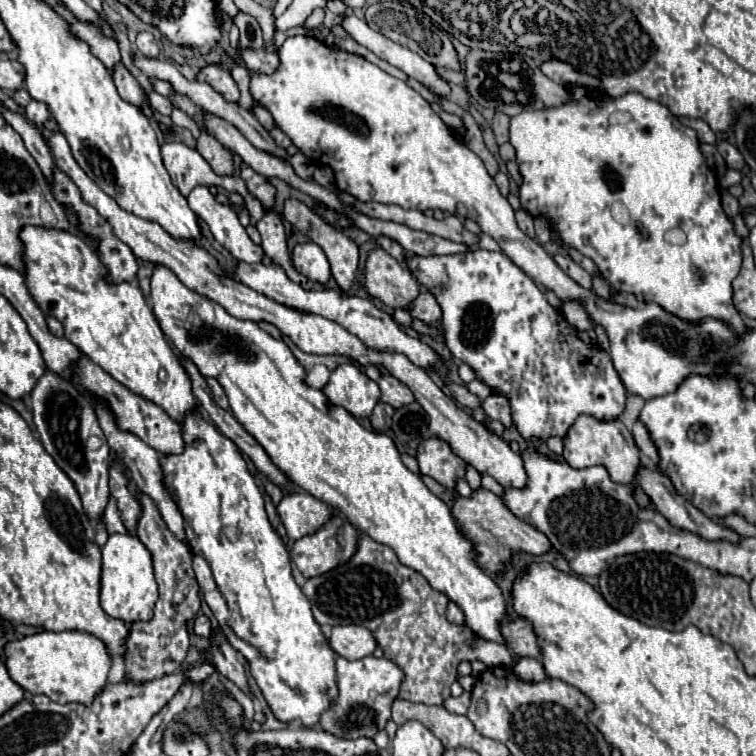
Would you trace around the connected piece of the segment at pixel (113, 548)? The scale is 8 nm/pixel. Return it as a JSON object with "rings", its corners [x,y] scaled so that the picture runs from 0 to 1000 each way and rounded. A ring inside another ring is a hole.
{"rings":[[[148,706],[135,725],[135,783],[132,796],[143,815],[169,825],[198,820],[209,794],[209,772],[201,751],[201,733],[180,706]]]}

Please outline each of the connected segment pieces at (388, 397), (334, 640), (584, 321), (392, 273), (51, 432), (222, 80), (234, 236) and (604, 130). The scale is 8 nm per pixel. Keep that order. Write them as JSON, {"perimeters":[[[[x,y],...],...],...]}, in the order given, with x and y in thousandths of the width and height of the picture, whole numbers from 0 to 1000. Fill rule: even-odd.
{"perimeters":[[[[513,492],[505,495],[505,500],[500,503],[500,511],[505,516],[503,529],[516,534],[519,540],[532,540],[532,537],[548,532],[548,521],[542,519],[542,513],[537,508],[532,508],[526,500],[521,500],[519,495],[513,495]]],[[[460,825],[460,828],[442,828],[437,841],[439,860],[458,870],[458,873],[476,873],[481,868],[489,868],[497,857],[495,841],[481,828]]],[[[746,399],[743,402],[743,418],[751,423],[751,429],[757,429],[762,437],[778,437],[786,434],[786,429],[780,426],[775,410],[765,402],[765,399]]],[[[497,328],[487,336],[481,362],[484,386],[521,410],[542,410],[545,399],[556,389],[556,376],[542,357],[537,357],[534,349],[521,344],[505,328]]],[[[61,489],[48,511],[40,519],[42,529],[42,545],[45,545],[45,561],[53,574],[53,582],[61,593],[61,598],[71,606],[71,611],[95,632],[101,640],[101,648],[108,659],[111,675],[119,688],[132,688],[143,664],[143,614],[146,614],[146,593],[140,587],[140,579],[130,563],[130,553],[124,548],[124,540],[119,537],[116,526],[111,526],[98,508],[79,500],[74,492]],[[119,577],[130,577],[135,582],[135,590],[130,595],[119,595],[114,590],[114,582]]],[[[283,85],[272,87],[272,90],[262,98],[262,106],[275,108],[278,114],[283,114],[283,119],[288,119],[288,122],[291,122],[299,132],[304,132],[304,135],[315,135],[315,130],[317,130],[317,119],[315,119],[312,108],[307,106],[307,101],[304,101],[299,93],[294,93],[294,90],[283,87]]],[[[259,246],[249,259],[251,275],[278,299],[286,320],[291,320],[315,347],[347,347],[349,331],[336,323],[315,291],[315,283],[278,257],[272,246]]],[[[759,114],[757,119],[759,119],[759,135],[757,138],[749,138],[749,140],[741,140],[741,143],[733,143],[733,146],[690,148],[690,151],[683,151],[677,156],[675,190],[683,198],[683,214],[685,214],[688,233],[690,233],[690,243],[685,246],[690,275],[696,280],[701,280],[704,286],[720,286],[728,296],[733,296],[735,304],[730,304],[730,315],[743,317],[749,325],[757,325],[765,333],[770,333],[772,339],[783,341],[788,347],[794,362],[807,373],[807,378],[812,384],[836,386],[847,399],[868,399],[878,410],[897,415],[899,421],[905,421],[910,426],[921,426],[931,418],[960,421],[968,431],[976,431],[976,437],[981,437],[981,431],[987,431],[987,429],[968,402],[968,370],[976,365],[976,357],[979,357],[979,349],[981,349],[981,336],[979,336],[979,320],[981,317],[974,312],[968,291],[955,278],[950,241],[947,241],[947,233],[942,230],[942,225],[934,220],[934,212],[926,201],[926,188],[921,183],[921,175],[915,169],[899,164],[894,159],[894,153],[889,153],[886,146],[881,146],[881,140],[876,140],[865,132],[854,132],[854,130],[849,130],[849,124],[833,122],[823,130],[807,132],[807,135],[791,135],[788,119],[783,119],[783,116]],[[889,302],[899,302],[907,310],[905,323],[884,320],[881,310]]]]}

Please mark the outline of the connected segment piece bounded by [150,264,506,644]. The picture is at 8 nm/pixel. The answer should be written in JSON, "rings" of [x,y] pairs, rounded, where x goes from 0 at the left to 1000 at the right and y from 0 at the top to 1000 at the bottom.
{"rings":[[[214,349],[204,352],[198,378],[204,418],[214,439],[225,447],[230,463],[246,468],[246,474],[262,484],[267,497],[280,497],[294,508],[310,553],[325,566],[328,574],[341,582],[357,608],[376,627],[381,627],[392,643],[423,664],[444,672],[474,704],[487,706],[497,717],[519,725],[526,741],[534,749],[553,754],[574,780],[593,786],[593,791],[614,807],[616,828],[630,841],[667,852],[664,839],[659,839],[659,828],[669,815],[669,796],[661,778],[627,743],[627,725],[622,722],[622,714],[611,712],[611,704],[606,701],[593,667],[574,656],[556,635],[556,630],[532,614],[529,598],[524,595],[519,579],[505,571],[484,569],[463,545],[434,534],[426,516],[410,513],[402,505],[405,489],[394,481],[384,460],[373,450],[362,450],[357,442],[352,442],[339,426],[304,418],[291,402],[283,402],[278,394],[249,384],[235,370],[235,365]]]}

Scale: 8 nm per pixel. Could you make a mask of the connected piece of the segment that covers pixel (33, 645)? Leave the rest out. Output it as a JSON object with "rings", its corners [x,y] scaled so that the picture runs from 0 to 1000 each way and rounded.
{"rings":[[[103,833],[50,836],[5,852],[13,897],[40,918],[58,918],[77,931],[119,931],[138,910],[148,873],[135,847]]]}

